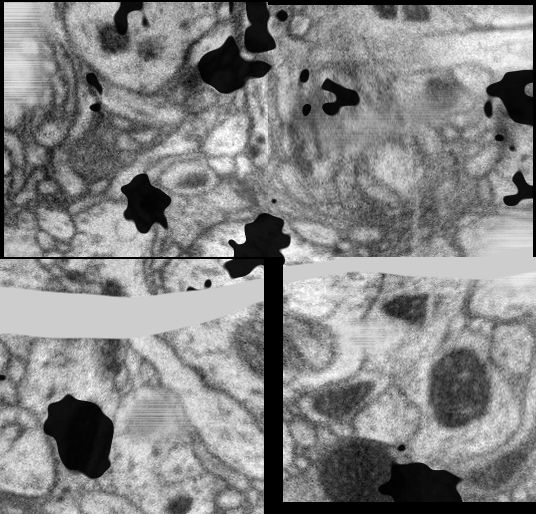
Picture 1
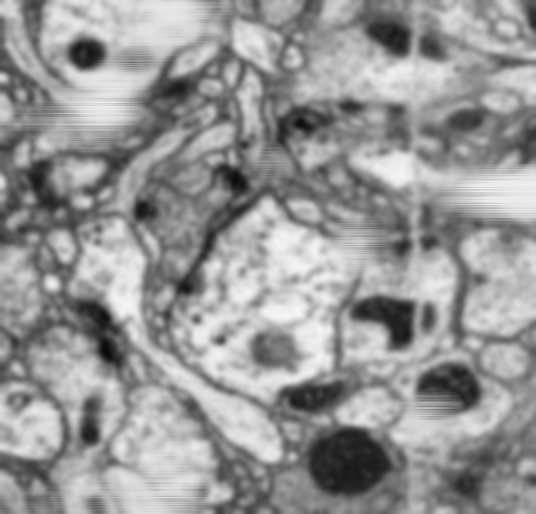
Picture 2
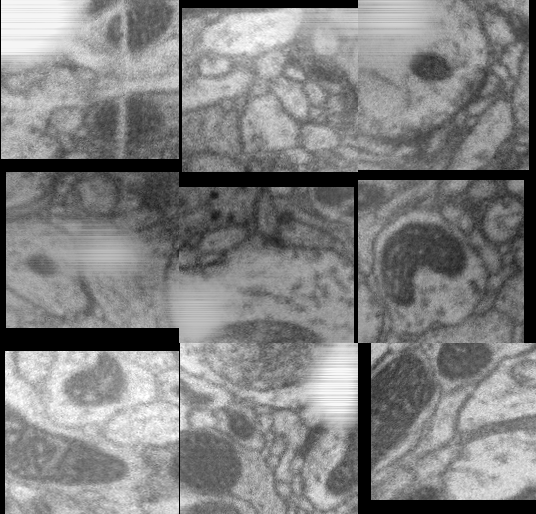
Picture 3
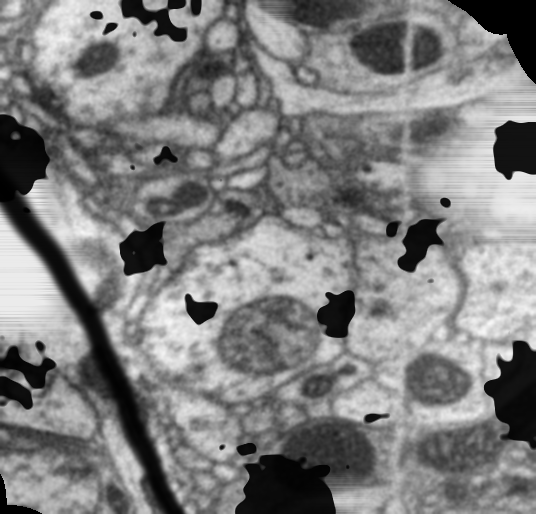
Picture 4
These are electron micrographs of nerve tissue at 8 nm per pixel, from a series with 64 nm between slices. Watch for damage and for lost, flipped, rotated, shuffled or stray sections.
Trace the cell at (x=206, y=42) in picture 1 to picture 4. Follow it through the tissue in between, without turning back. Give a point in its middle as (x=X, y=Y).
(x=223, y=36)

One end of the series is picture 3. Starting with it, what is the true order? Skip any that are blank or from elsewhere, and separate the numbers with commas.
3, 4, 1, 2

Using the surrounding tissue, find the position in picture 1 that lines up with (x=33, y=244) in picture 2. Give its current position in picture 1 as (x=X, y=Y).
(x=32, y=227)

